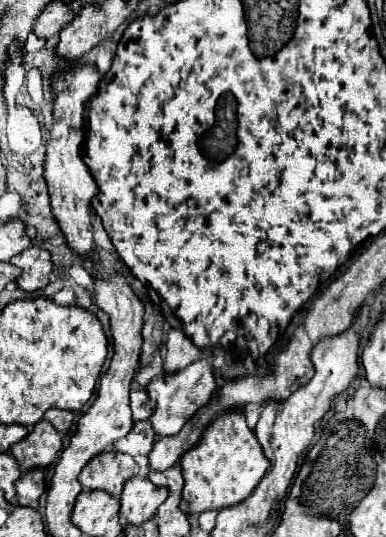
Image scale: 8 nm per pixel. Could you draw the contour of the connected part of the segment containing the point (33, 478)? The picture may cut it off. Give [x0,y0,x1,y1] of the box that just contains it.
[16,468,46,506]

